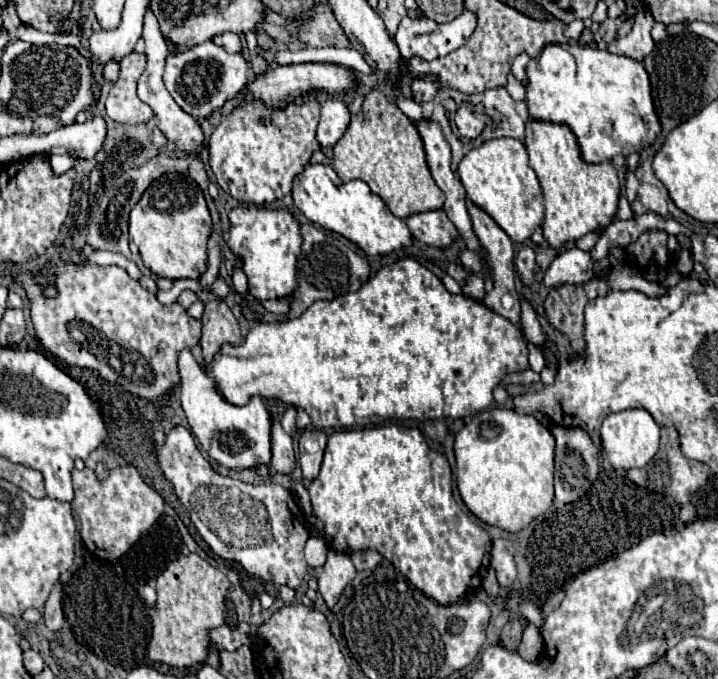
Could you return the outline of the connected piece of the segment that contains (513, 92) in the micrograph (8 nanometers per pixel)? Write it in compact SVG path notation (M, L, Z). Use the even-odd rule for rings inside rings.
M509 73L509 77L507 77L507 93L511 95L511 99L513 101L523 101L525 99L525 87Z

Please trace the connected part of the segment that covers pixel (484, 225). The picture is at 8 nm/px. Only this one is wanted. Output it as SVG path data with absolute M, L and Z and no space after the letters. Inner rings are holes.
M469 203L467 209L469 209L469 217L471 217L471 221L473 221L473 231L475 231L479 243L481 243L481 247L483 247L483 251L485 251L485 257L487 257L487 263L489 263L489 271L491 271L491 277L493 277L494 281L493 291L491 291L489 295L485 295L483 303L485 303L489 309L493 309L495 313L499 313L501 317L505 317L507 321L511 321L513 325L521 327L521 301L519 301L519 295L517 295L515 283L513 283L513 279L515 279L515 271L513 271L513 255L515 255L513 243L511 243L509 235L507 235L485 211L481 211L481 209L475 207L473 203ZM507 293L513 297L513 307L511 307L511 309L505 309L505 307L503 307L503 295L507 295Z

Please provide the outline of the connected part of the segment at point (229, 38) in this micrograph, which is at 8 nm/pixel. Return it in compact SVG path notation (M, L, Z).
M227 33L227 35L217 35L213 41L219 43L219 45L223 45L223 47L227 47L227 51L241 51L239 35L231 35L231 33Z

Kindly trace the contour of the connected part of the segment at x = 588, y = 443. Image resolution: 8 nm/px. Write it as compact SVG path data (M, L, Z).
M553 427L555 437L555 499L561 503L573 503L579 499L599 475L599 447L593 443L587 431L579 427Z

